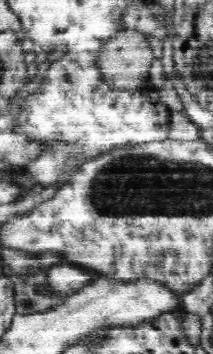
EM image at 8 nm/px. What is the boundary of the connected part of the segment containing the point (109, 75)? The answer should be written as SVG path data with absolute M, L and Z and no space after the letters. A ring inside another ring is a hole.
M122 29L116 32L96 54L95 66L98 66L99 74L106 83L125 91L135 91L147 88L147 81L155 59L152 46L150 46L146 34L138 32L137 29Z

